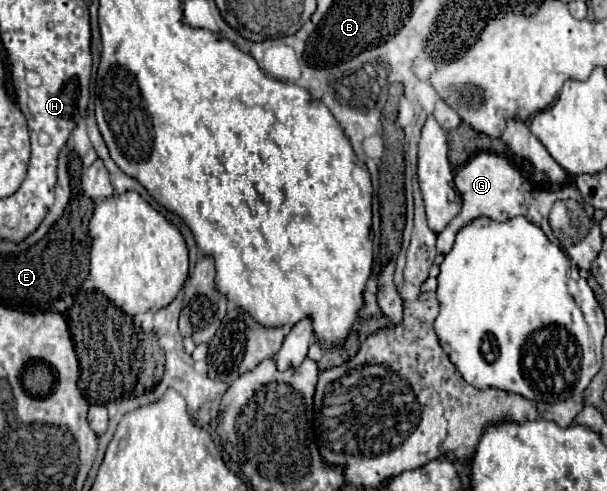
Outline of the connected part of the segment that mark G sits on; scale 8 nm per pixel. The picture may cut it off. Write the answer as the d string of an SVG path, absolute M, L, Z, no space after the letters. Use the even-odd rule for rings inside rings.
M481 152L481 154L473 156L467 164L463 164L459 168L459 172L455 174L455 186L461 192L463 208L447 224L447 228L441 234L437 234L437 250L441 254L447 254L453 248L457 232L463 226L467 226L469 222L473 222L475 218L487 216L495 222L505 222L505 220L521 214L521 216L525 216L527 220L533 222L533 210L547 210L547 214L549 214L549 208L555 200L567 200L567 198L579 200L577 188L573 188L573 186L561 188L561 190L557 190L557 194L547 194L547 190L543 190L537 184L531 184L529 180L525 180L505 156L493 154L493 152ZM545 198L553 198L553 200L545 200ZM517 208L521 208L521 210L517 210Z

